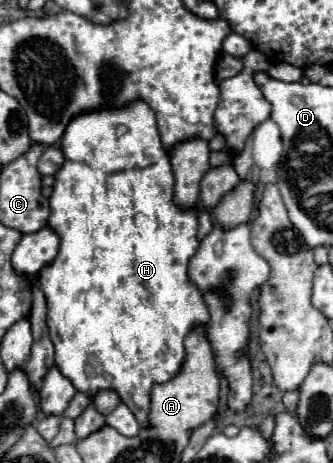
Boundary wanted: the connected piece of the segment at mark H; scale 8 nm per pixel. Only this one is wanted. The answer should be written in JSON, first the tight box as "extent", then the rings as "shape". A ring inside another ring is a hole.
{"extent":[39,101,209,427],"shape":[[[135,101],[121,111],[93,111],[93,115],[77,115],[77,119],[73,119],[73,123],[69,123],[69,127],[65,129],[65,135],[61,139],[61,149],[65,153],[65,163],[55,173],[53,195],[49,199],[51,203],[49,229],[59,235],[61,245],[59,245],[57,259],[51,265],[47,265],[39,277],[39,287],[47,301],[47,327],[49,327],[51,341],[55,345],[55,365],[61,371],[61,375],[67,377],[73,383],[73,387],[81,393],[97,395],[97,391],[101,389],[113,389],[121,397],[121,401],[133,411],[139,425],[151,427],[149,423],[151,387],[157,383],[167,383],[181,371],[181,365],[185,361],[185,345],[183,345],[185,335],[195,327],[209,325],[209,311],[201,297],[201,291],[189,285],[189,277],[187,277],[187,263],[199,247],[199,241],[195,237],[197,215],[193,209],[183,211],[173,203],[173,173],[169,165],[169,155],[161,145],[155,115],[143,101]],[[89,357],[95,357],[95,361],[101,363],[97,365],[97,371],[91,371]]]}

